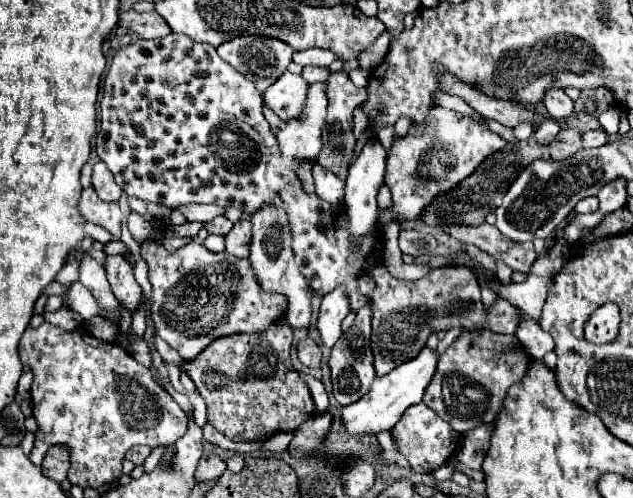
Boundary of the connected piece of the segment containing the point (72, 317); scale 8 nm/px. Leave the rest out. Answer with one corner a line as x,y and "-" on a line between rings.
60,308
56,312
44,312
42,316
44,316
46,322
50,322
54,326
60,326
60,328
64,328
68,332
82,324
82,318
74,310
70,310
70,308

